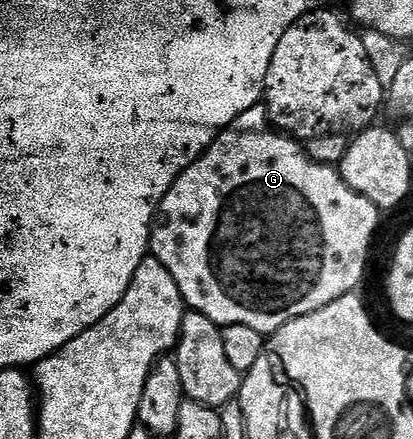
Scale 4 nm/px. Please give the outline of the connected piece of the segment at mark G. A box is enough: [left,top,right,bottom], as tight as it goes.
[149,105,380,337]

